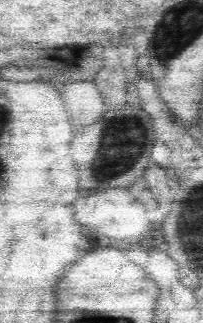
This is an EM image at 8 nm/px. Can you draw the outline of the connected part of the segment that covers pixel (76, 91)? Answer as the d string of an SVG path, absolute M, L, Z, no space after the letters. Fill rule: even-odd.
M75 81L61 89L61 95L73 115L73 125L83 127L89 125L91 119L101 119L106 112L105 100L95 83L91 81Z

